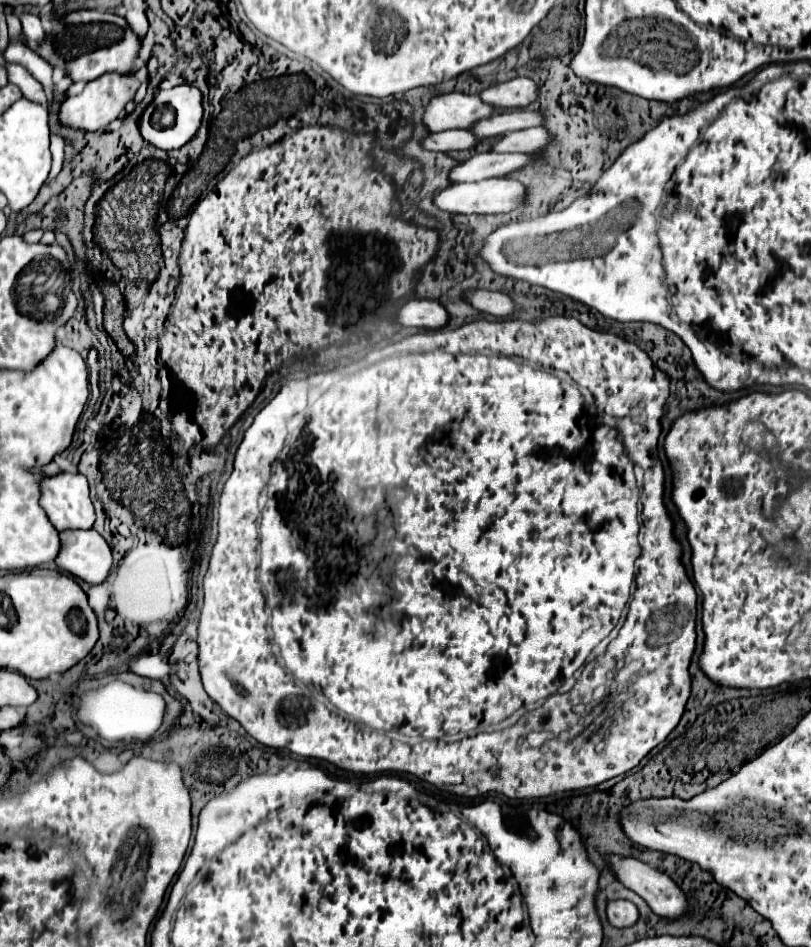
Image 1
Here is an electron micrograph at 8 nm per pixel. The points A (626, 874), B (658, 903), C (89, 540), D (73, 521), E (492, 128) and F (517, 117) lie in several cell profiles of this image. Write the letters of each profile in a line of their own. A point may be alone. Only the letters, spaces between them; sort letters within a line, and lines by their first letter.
A B
C
D
E F

